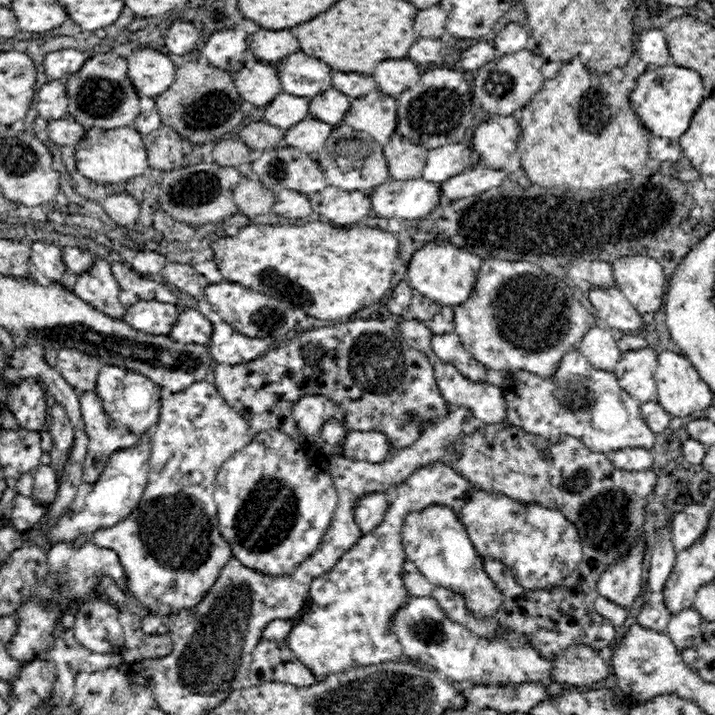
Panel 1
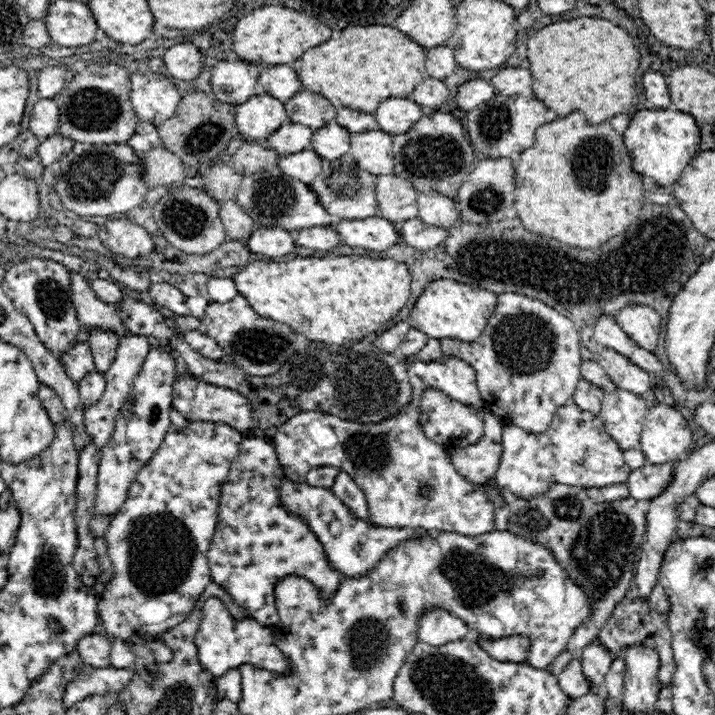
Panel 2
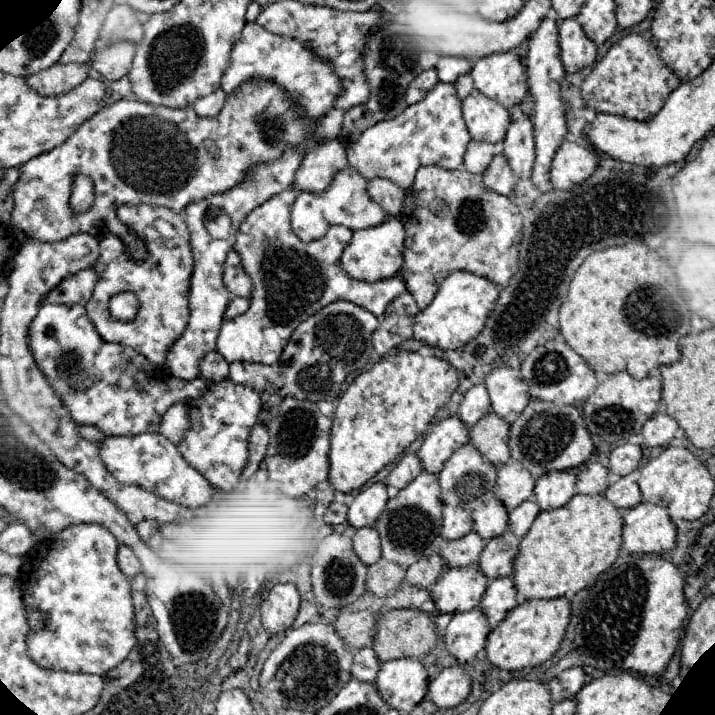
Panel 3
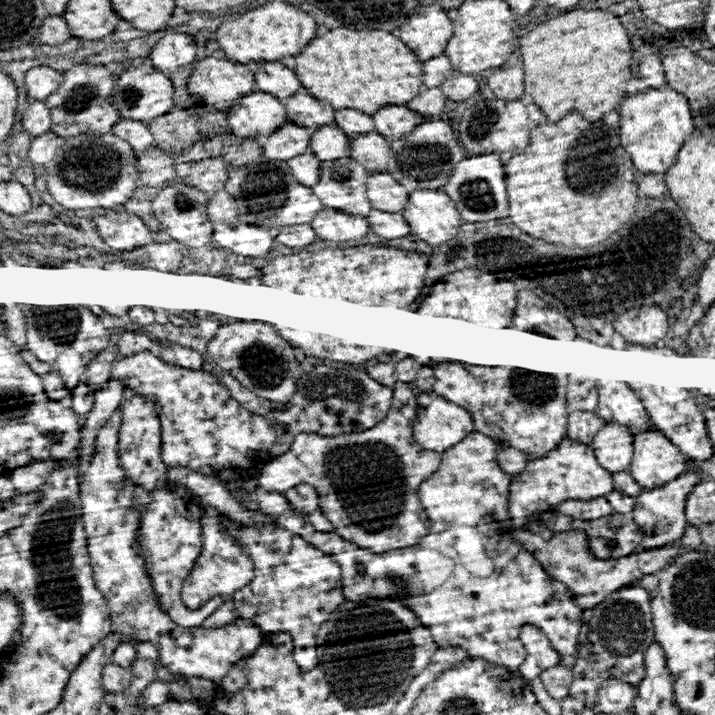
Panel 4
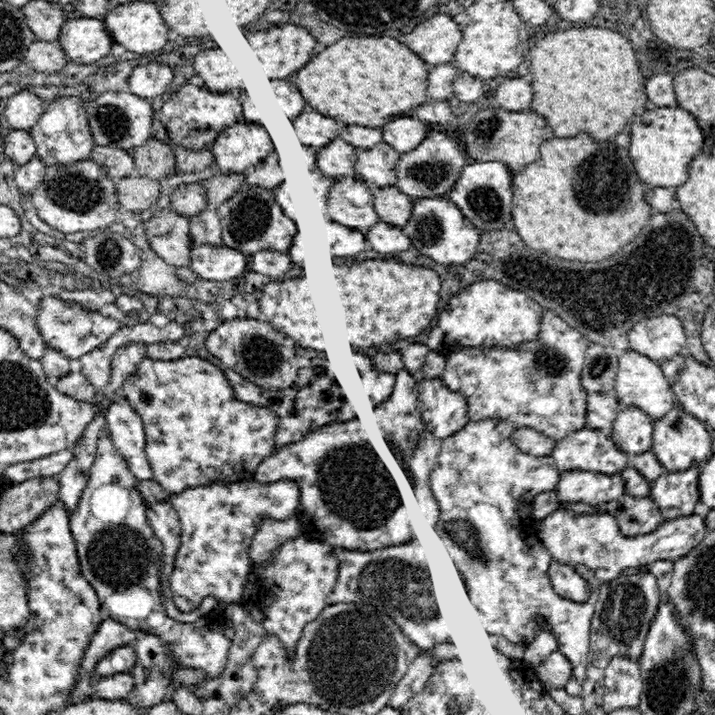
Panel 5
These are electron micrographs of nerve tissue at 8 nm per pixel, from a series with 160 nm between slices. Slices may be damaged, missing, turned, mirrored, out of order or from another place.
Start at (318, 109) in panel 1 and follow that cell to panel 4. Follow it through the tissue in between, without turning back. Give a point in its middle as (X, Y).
(331, 143)

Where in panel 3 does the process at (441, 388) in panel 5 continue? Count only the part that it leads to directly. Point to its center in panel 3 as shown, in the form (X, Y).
(374, 253)

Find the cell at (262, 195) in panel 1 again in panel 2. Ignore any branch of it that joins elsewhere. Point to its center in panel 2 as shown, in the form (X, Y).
(239, 226)

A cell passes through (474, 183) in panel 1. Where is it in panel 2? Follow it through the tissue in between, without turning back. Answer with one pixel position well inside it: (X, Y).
(415, 233)

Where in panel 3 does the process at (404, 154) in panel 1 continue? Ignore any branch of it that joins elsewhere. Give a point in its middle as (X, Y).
(489, 436)

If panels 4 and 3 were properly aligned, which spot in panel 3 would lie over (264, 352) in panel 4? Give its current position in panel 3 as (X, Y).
(310, 439)

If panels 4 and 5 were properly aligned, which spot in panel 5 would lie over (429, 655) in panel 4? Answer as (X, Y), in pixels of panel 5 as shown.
(414, 653)

